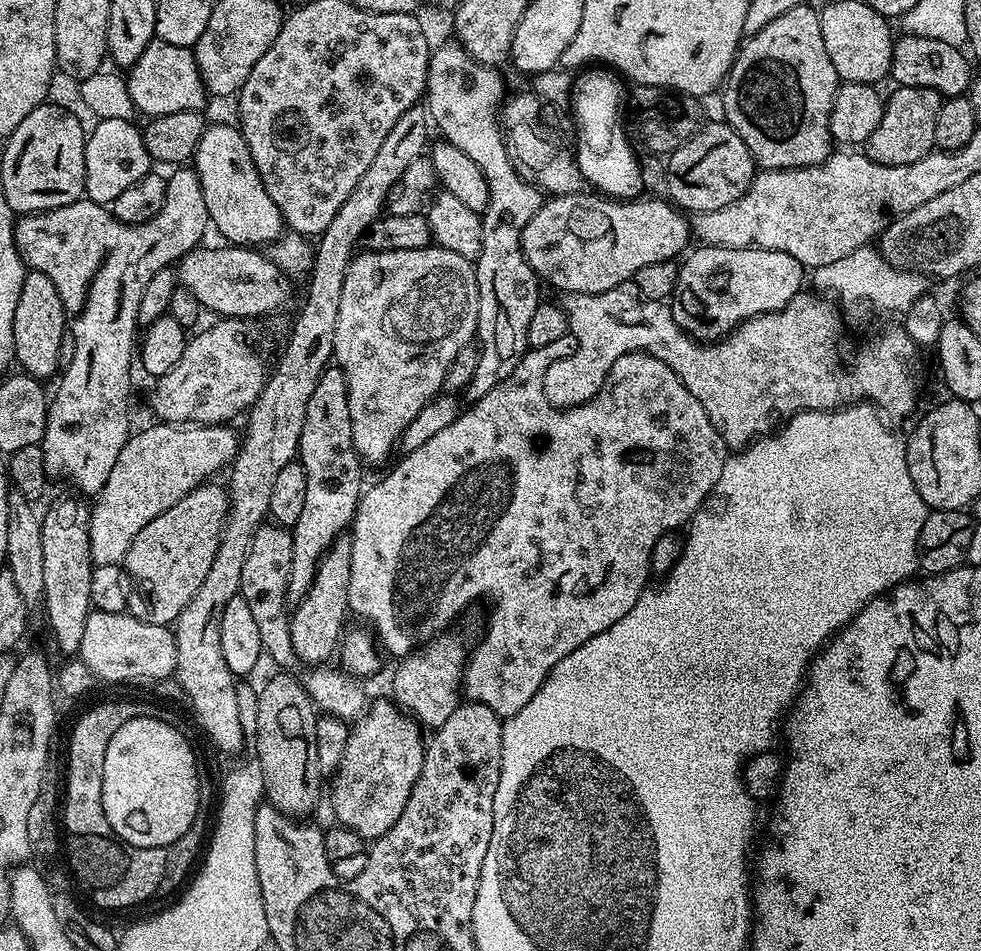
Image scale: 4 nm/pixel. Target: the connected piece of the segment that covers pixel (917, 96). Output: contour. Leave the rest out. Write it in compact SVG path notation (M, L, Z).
M896 86L893 89L892 93L887 93L878 130L866 141L866 155L876 164L906 166L918 162L918 158L926 158L936 148L934 122L938 119L942 97L929 88Z

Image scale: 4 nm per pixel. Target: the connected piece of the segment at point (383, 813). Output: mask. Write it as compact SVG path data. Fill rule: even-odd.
M391 699L376 700L365 707L364 713L357 716L351 725L348 733L348 749L344 751L342 762L337 766L334 775L331 777L332 783L332 808L336 811L335 818L341 825L353 829L364 838L365 841L375 842L379 836L386 834L390 830L390 826L394 826L394 822L398 822L398 818L402 818L402 810L406 810L406 802L410 802L410 794L414 790L414 786L418 782L418 778L422 774L422 762L424 761L424 750L426 747L426 736L423 736L422 725L415 716L406 712L403 708L397 706Z

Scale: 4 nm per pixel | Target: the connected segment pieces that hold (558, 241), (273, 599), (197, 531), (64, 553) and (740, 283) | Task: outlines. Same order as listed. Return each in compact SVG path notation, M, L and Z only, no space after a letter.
M573 190L545 199L538 214L530 218L522 234L520 249L524 251L524 256L536 271L537 277L544 282L549 280L554 287L561 288L561 293L581 292L593 296L599 292L611 292L619 289L621 287L619 284L624 284L627 280L629 283L642 266L650 266L650 262L676 260L689 247L689 221L685 213L673 207L667 199L664 199L665 201L646 200L647 198L618 200L593 194L591 191L588 191L589 193L580 191Z
M264 522L253 534L246 554L246 566L242 566L242 582L238 593L246 598L254 619L258 621L258 634L262 634L264 652L284 670L287 664L297 663L296 651L292 645L290 630L290 608L288 605L288 575L290 562L294 559L294 542L287 527L275 522Z
M223 483L199 484L182 502L174 502L170 510L158 514L154 522L146 522L138 530L138 538L130 542L122 567L130 581L127 613L154 626L172 626L190 606L190 598L198 594L198 586L206 579L218 542L228 517L228 494Z
M75 495L64 496L52 504L52 509L43 513L42 526L42 582L44 583L44 598L42 609L48 615L48 628L56 639L56 644L66 654L79 653L82 646L82 634L86 631L86 618L93 611L90 598L90 578L92 577L93 562L90 554L90 534L88 533L89 505Z
M713 244L696 247L700 248L693 247L683 257L676 295L670 304L678 326L693 340L715 342L744 320L782 310L805 287L804 265L785 252Z

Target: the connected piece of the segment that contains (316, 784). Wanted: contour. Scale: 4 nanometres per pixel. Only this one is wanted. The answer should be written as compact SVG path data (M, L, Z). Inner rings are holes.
M276 674L261 687L258 692L258 722L254 725L256 732L255 757L262 766L264 786L267 799L275 808L282 810L287 816L293 818L307 817L307 812L316 808L320 800L320 783L322 777L318 766L318 734L316 733L316 717L318 709L308 696L303 683L288 674Z

